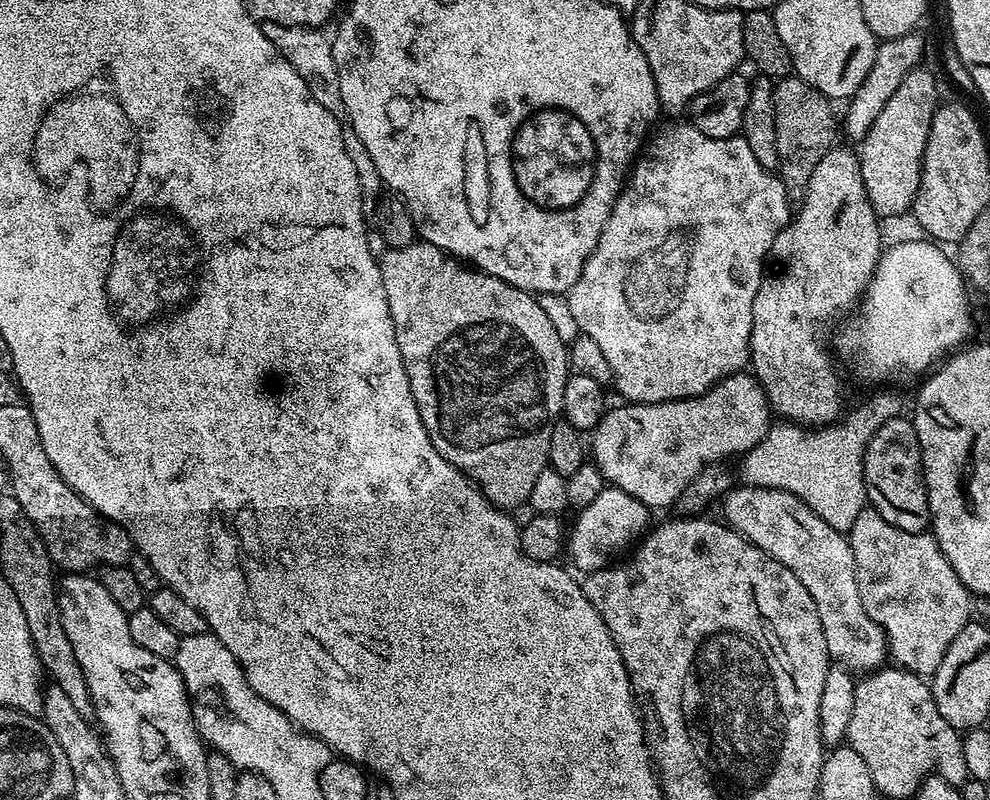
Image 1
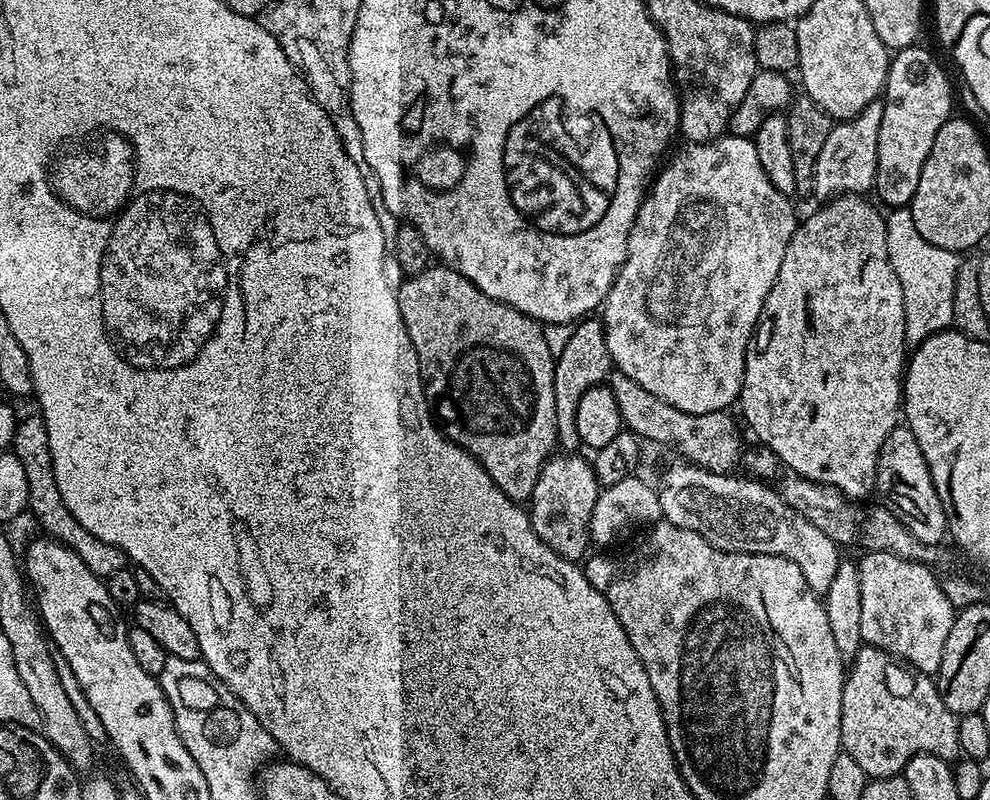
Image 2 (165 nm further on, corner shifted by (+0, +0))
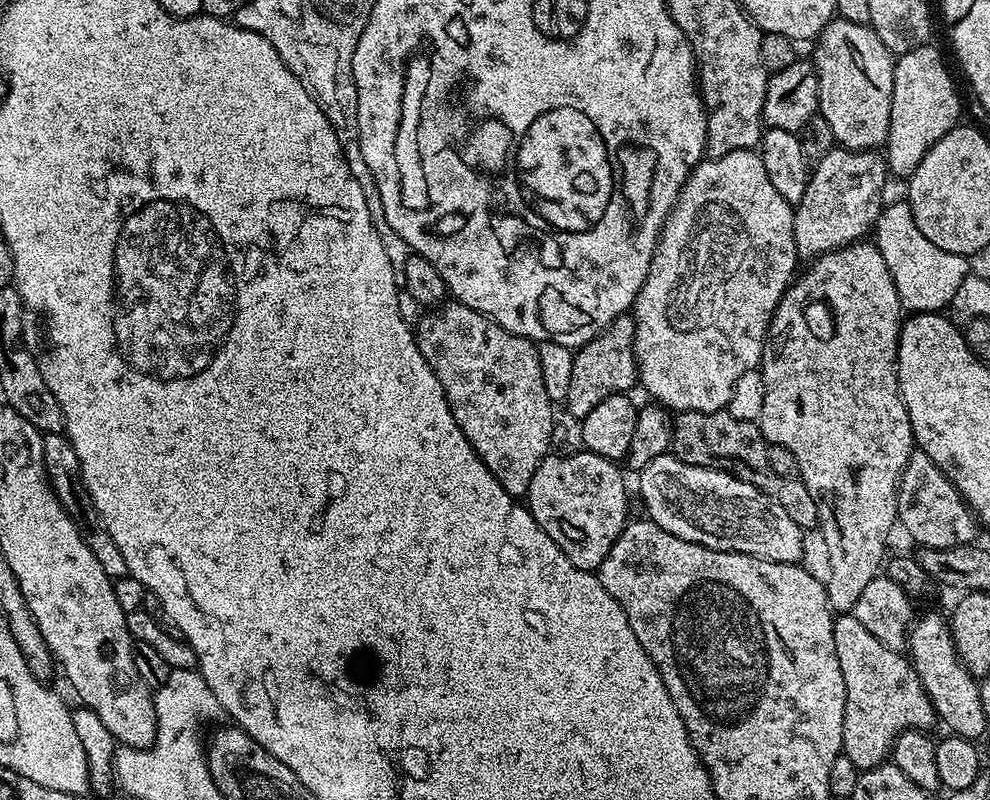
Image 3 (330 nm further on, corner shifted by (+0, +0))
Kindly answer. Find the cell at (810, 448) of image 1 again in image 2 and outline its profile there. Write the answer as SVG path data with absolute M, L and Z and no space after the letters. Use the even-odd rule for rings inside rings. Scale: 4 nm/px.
M911 207L891 209L887 213L884 225L890 266L894 274L898 274L898 282L902 286L906 310L904 343L915 346L926 342L926 338L953 327L954 290L962 260L957 253L942 250L942 246L934 246L934 242L926 242L926 238L918 234L918 226L914 226Z

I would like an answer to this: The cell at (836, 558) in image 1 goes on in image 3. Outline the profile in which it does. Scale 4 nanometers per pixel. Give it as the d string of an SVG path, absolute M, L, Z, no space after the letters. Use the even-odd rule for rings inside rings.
M667 452L660 455L658 458L654 458L654 461L648 463L646 467L639 471L638 476L640 476L638 488L642 500L648 510L648 512L646 512L647 517L652 519L656 525L661 526L662 529L666 530L667 533L674 534L675 537L682 538L683 541L701 544L707 548L713 548L714 550L722 550L723 552L741 552L742 554L757 556L763 560L795 564L801 559L800 555L804 552L804 536L806 536L805 529L800 528L798 522L794 522L794 518L790 518L790 514L786 514L786 510L782 510L782 506L778 501L770 499L762 490L750 486L750 482L739 480L739 478L731 471L718 468L699 468L693 464L684 463L676 456Z

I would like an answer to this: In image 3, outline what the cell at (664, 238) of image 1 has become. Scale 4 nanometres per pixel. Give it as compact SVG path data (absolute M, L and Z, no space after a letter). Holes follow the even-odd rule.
M734 150L725 156L714 156L705 158L696 165L688 174L688 181L684 184L684 189L680 191L680 196L676 200L676 205L672 208L672 213L669 214L668 219L664 221L664 227L660 229L660 241L656 244L656 253L652 259L650 270L646 274L646 282L642 282L642 290L636 295L636 302L634 305L634 319L636 321L636 337L634 338L633 352L636 354L636 371L638 373L638 384L642 389L645 388L649 392L651 399L655 403L671 410L673 413L679 414L681 412L719 412L729 407L728 403L732 400L732 395L736 392L736 387L740 384L740 379L747 374L748 371L755 369L760 363L760 356L764 352L764 342L768 339L768 327L772 321L774 310L778 306L778 302L784 296L785 290L789 284L792 283L794 277L797 275L798 257L796 254L796 243L794 242L794 218L796 217L793 205L786 202L786 198L782 198L782 194L778 194L778 190L774 190L774 185L771 184L770 178L766 175L766 166L762 166L762 158L759 151L756 150Z

